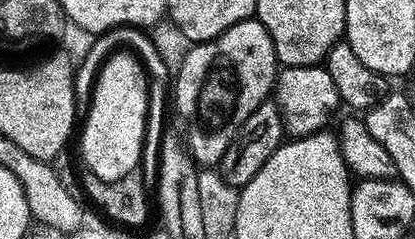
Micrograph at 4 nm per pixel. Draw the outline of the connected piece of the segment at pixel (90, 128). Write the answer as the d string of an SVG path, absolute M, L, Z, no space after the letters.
M114 52L101 66L91 89L91 105L81 124L85 168L97 178L121 178L140 167L143 136L147 133L147 76L148 69L130 52Z

